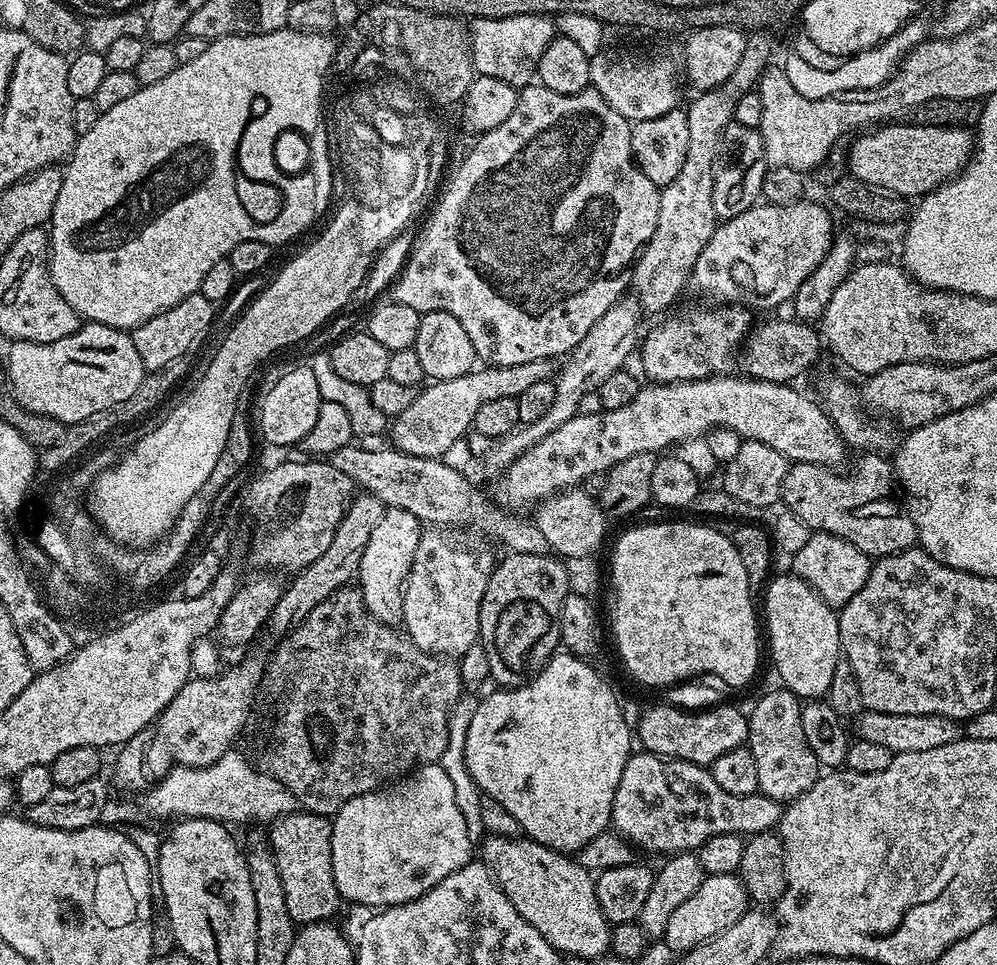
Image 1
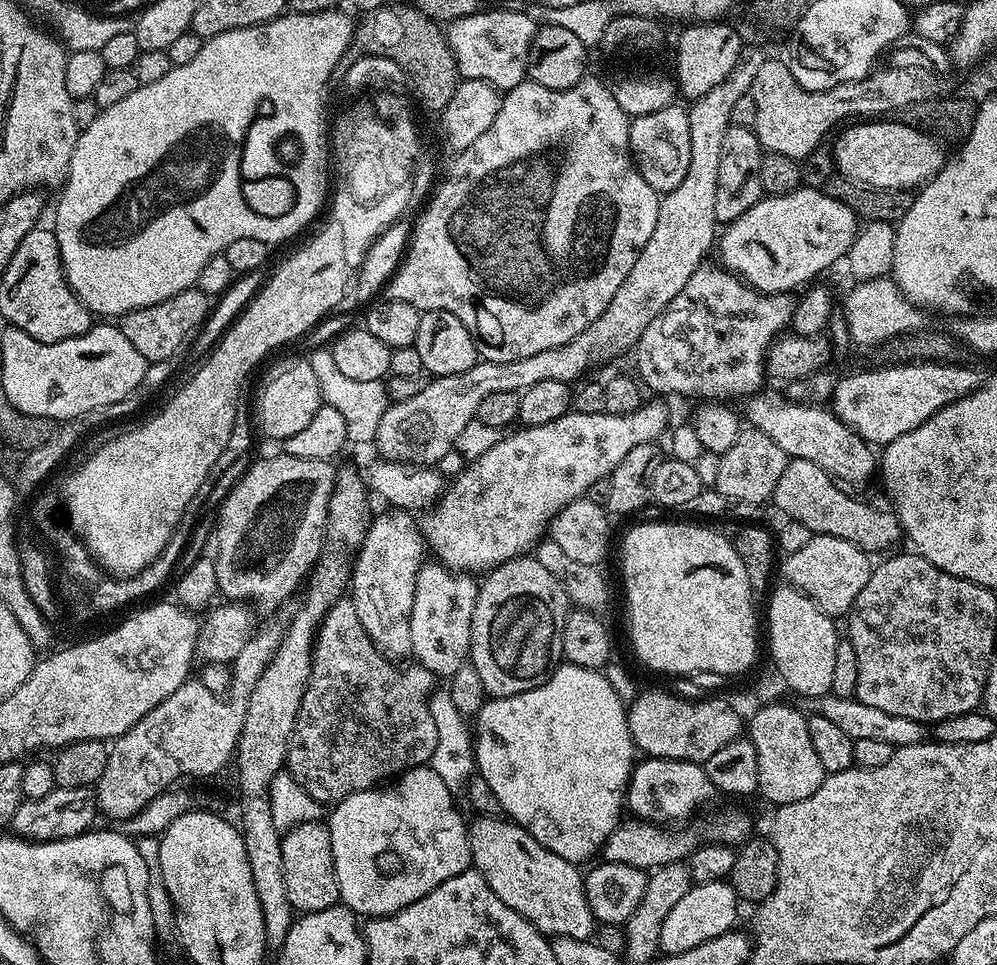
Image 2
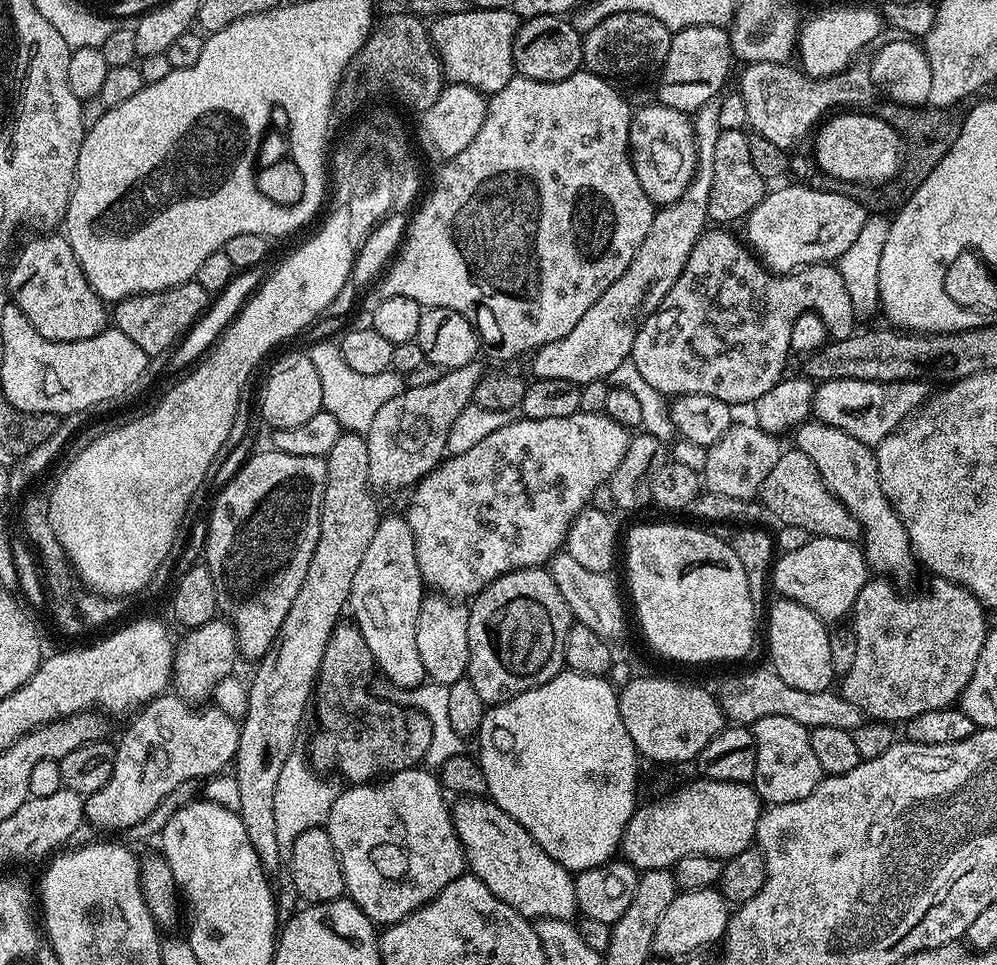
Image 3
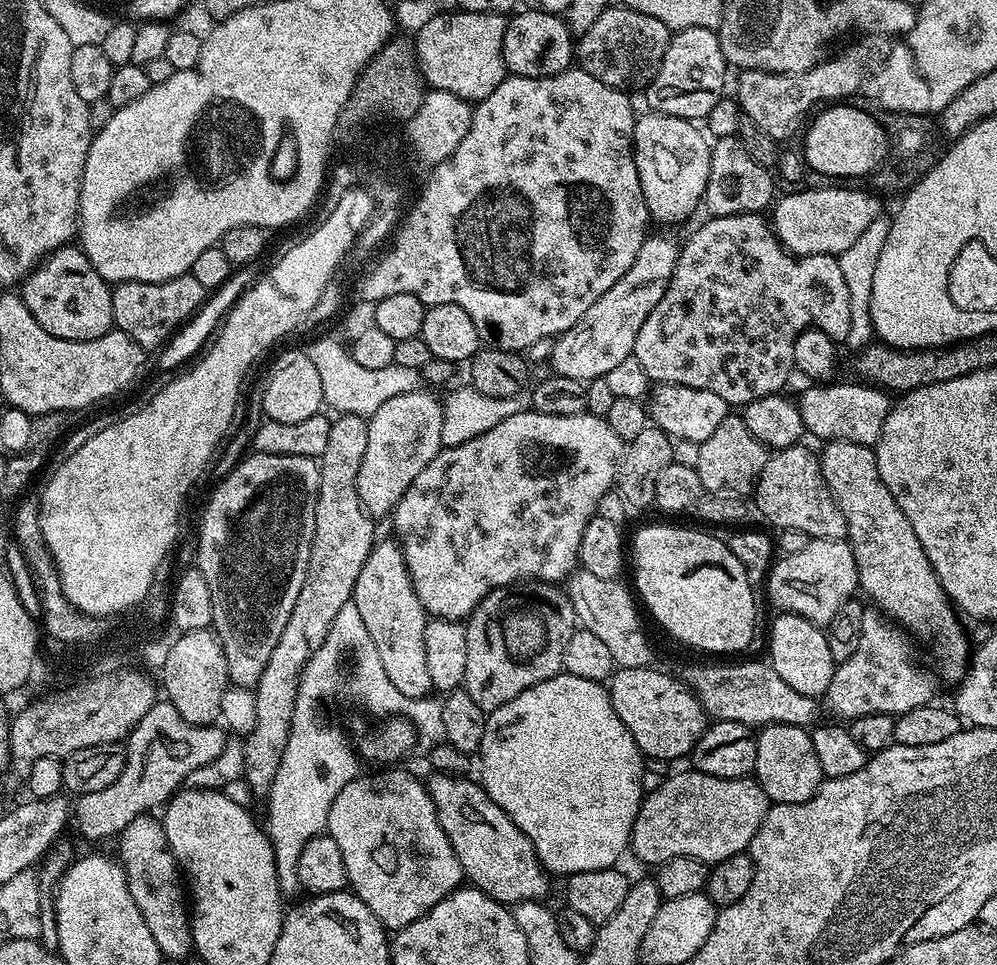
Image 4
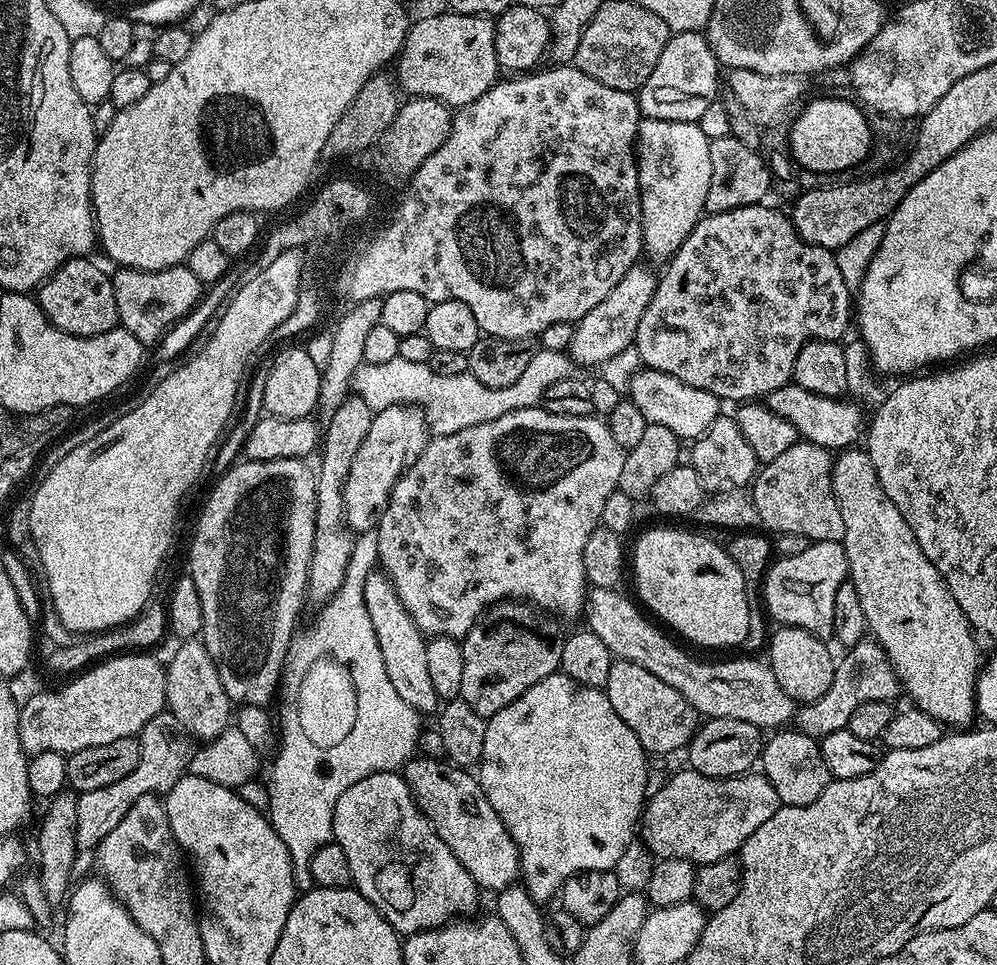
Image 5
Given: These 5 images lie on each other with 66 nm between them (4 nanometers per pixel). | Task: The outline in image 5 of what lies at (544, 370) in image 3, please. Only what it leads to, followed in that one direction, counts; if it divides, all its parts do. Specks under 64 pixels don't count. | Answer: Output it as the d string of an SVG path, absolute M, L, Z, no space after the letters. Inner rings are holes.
M640 262L633 264L630 270L626 270L618 286L614 286L614 290L610 290L610 294L606 294L606 298L602 298L602 302L590 310L590 314L576 321L572 341L566 349L573 365L603 366L610 358L614 358L614 354L622 354L622 350L633 347L638 322L642 322L642 314L646 314L646 306L650 306L650 298L654 298L658 279L657 273L652 273L642 265Z

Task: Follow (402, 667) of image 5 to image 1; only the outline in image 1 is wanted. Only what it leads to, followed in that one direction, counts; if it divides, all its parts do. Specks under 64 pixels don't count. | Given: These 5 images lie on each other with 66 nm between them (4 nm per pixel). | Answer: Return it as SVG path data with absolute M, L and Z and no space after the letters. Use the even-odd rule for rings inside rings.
M389 506L385 507L381 521L374 526L373 533L366 542L356 582L361 589L367 609L386 625L395 627L403 621L403 587L413 566L414 553L422 532L421 520L414 514L403 508Z

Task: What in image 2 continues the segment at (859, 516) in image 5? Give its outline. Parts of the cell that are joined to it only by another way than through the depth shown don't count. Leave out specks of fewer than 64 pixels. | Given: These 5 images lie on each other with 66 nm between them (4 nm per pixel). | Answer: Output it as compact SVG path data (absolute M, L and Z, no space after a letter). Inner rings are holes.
M757 394L747 397L743 415L755 431L766 434L782 446L782 450L790 458L814 462L822 470L826 470L833 480L841 485L864 484L878 472L878 456L875 451L856 432L851 432L824 406L814 404L793 404L783 395L764 396Z

